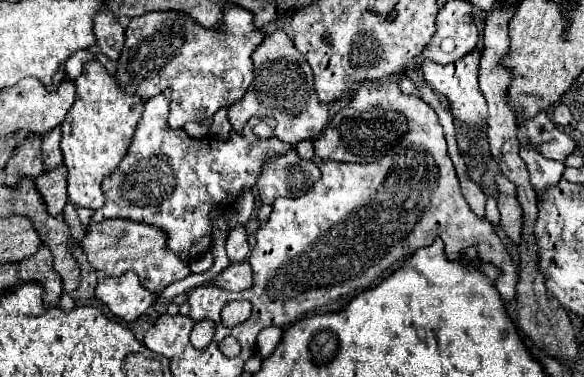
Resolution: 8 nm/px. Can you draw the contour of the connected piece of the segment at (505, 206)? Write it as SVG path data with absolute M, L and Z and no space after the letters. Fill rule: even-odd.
M499 195L497 207L501 213L501 227L511 237L513 243L521 241L521 229L523 229L523 209L515 195Z

